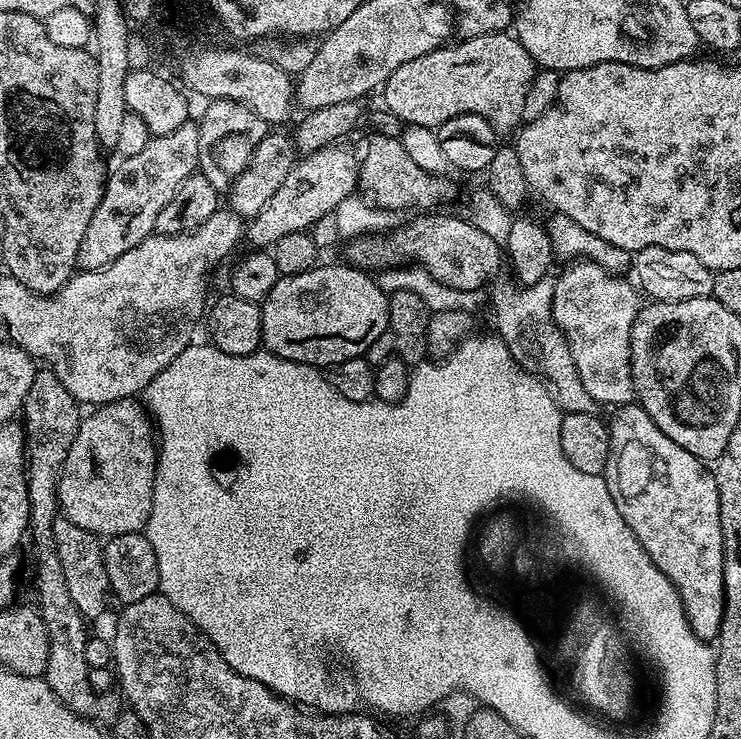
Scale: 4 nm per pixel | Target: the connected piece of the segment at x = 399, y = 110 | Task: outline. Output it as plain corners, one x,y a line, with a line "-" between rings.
508,30
470,36
459,42
461,44
452,42
443,48
435,48
430,54
422,54
422,58
414,58
414,62
398,66
398,70
394,70
394,74
390,74
390,78
384,83
383,107
408,126
417,124
435,130
450,122
450,118
458,118
458,114
478,114
478,118
486,118
486,122
490,122
497,134
515,133
524,120
522,106
538,71
535,61
526,52
522,42

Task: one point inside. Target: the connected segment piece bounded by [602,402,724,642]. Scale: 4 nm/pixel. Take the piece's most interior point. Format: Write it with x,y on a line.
669,498

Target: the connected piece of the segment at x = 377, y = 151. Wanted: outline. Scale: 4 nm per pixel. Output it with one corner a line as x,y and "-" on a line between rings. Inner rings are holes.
369,135
368,145
364,148
364,156
359,157
358,167
360,179
358,188
377,208
397,210
396,208
420,208
416,210
436,210
439,204
452,200
456,196
456,188
444,174
427,172
417,166
406,154
403,139
395,136

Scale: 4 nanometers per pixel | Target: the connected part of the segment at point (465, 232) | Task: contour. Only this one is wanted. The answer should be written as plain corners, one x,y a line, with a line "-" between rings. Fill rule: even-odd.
440,214
417,215
420,216
417,220
410,221
405,228
397,227
387,235
357,237
347,245
347,259
356,266
368,266
368,263
400,266
405,263
403,260
410,260
406,262
423,268
446,287
479,293
483,284
491,285
501,275
502,246
472,225
467,218
459,220
456,216
436,215

